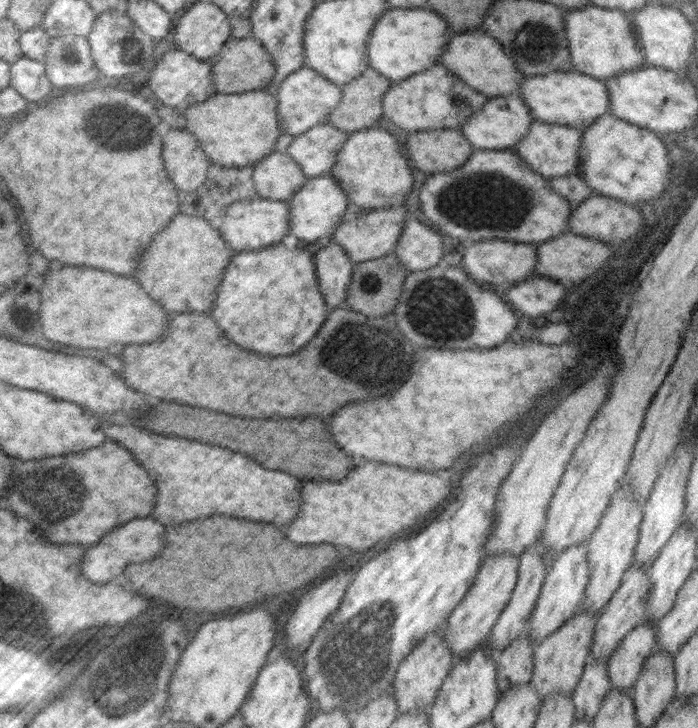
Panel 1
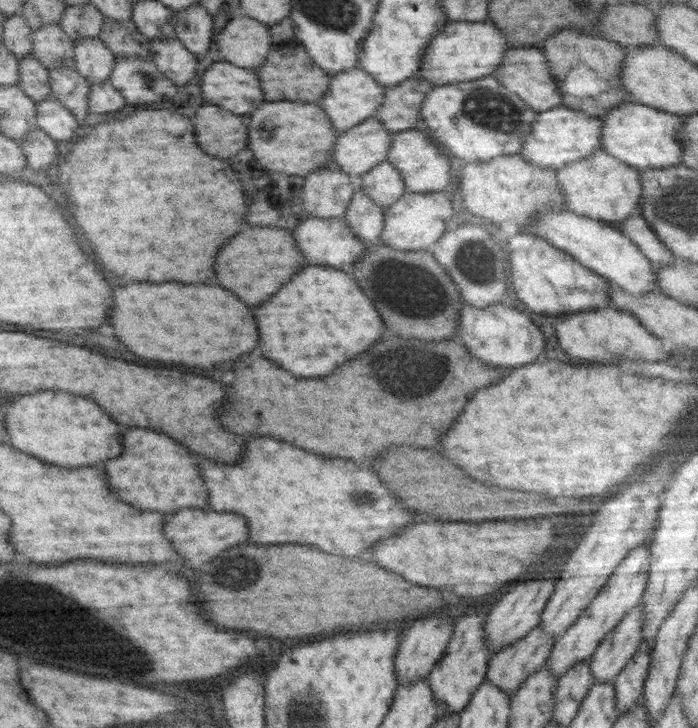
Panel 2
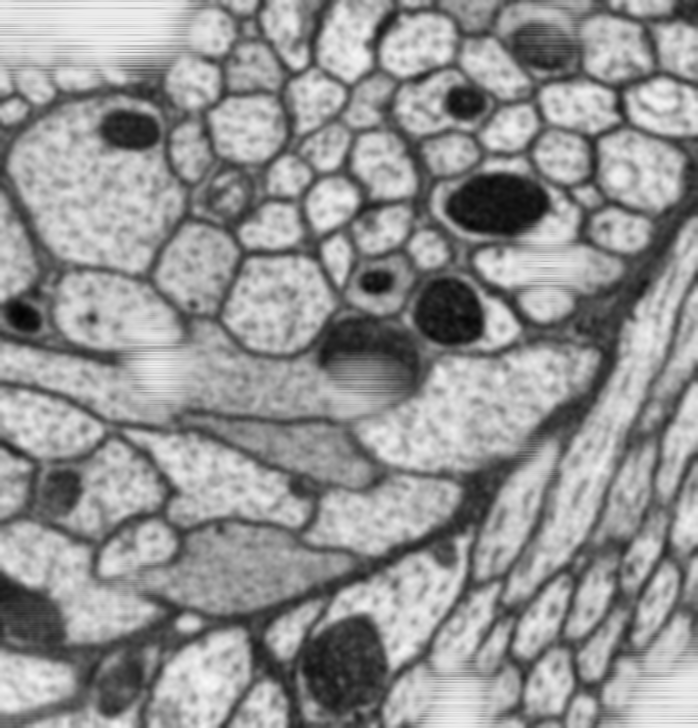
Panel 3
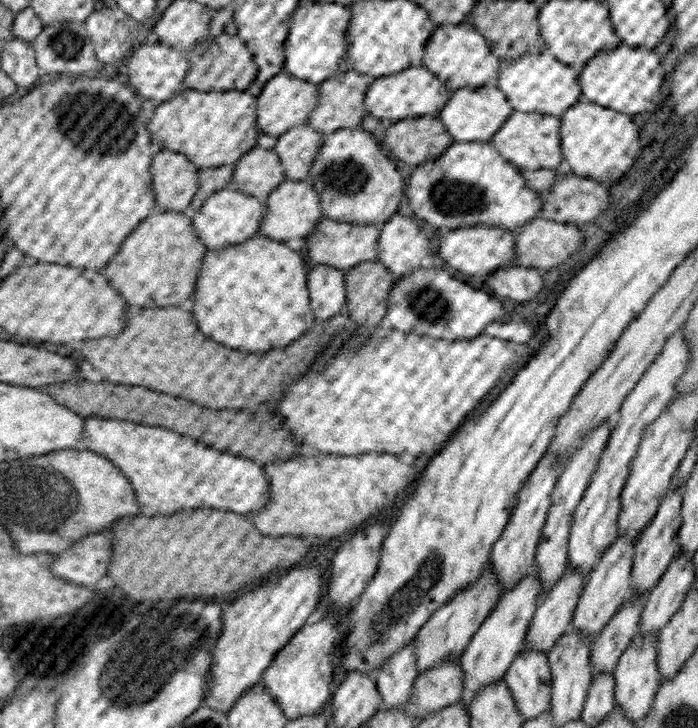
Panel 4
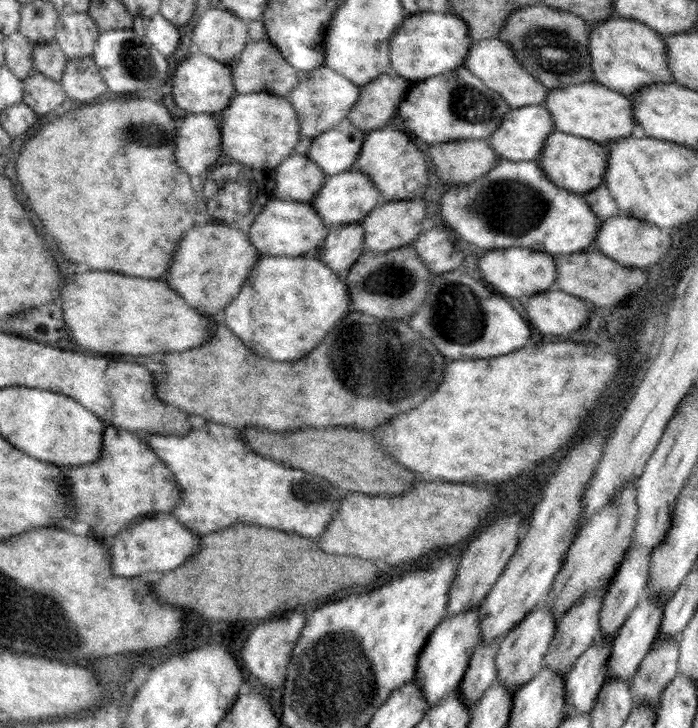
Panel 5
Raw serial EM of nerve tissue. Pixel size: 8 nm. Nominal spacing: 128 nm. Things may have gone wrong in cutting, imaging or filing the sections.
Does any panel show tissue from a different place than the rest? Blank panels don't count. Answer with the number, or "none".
none

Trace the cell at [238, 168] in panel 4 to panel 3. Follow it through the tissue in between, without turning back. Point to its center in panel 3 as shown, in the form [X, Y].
[288, 178]

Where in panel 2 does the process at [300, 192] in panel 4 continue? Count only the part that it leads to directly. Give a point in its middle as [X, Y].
[383, 183]

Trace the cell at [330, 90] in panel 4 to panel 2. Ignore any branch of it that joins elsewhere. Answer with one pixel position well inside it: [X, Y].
[403, 109]

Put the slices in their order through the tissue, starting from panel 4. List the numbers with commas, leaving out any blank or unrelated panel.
4, 1, 3, 5, 2

